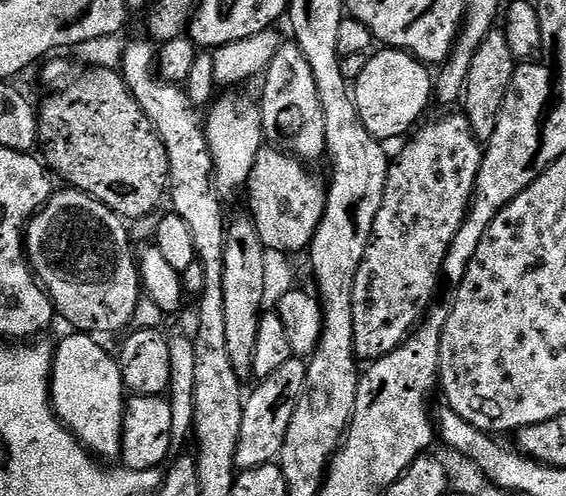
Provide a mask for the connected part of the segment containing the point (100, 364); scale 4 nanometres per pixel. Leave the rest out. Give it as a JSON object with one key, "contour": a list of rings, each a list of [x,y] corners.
{"contour":[[[85,331],[71,332],[71,337],[63,339],[54,349],[54,367],[50,371],[50,404],[58,420],[73,433],[82,445],[85,445],[95,457],[117,458],[122,451],[122,420],[126,410],[126,397],[122,384],[122,368],[117,360],[101,345],[97,336]]]}

